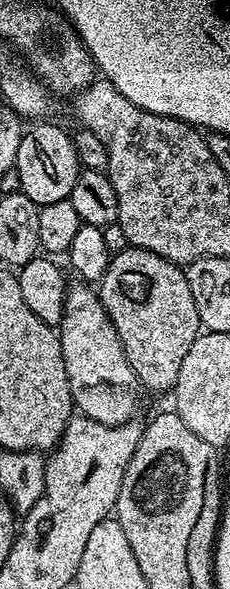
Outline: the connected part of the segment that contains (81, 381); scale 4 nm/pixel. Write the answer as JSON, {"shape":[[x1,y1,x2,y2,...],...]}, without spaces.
{"shape":[[88,284,69,285,64,301,64,315,58,327,62,360,66,364,66,380,70,380,73,407,83,417,107,426,120,426,129,421,136,410,138,383,126,360,114,324,104,311,99,293]]}

